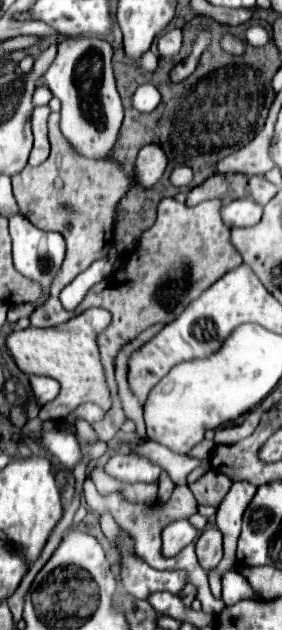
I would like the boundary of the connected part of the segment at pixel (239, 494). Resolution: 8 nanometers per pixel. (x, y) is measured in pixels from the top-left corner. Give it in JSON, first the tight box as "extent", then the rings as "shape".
{"extent":[209,482,257,598],"shape":[[[233,482],[231,490],[223,498],[221,506],[217,508],[217,528],[223,534],[223,560],[215,570],[209,574],[209,586],[215,598],[221,598],[221,572],[231,570],[235,564],[235,548],[237,548],[237,538],[241,532],[241,516],[255,496],[257,486],[249,482]]]}

